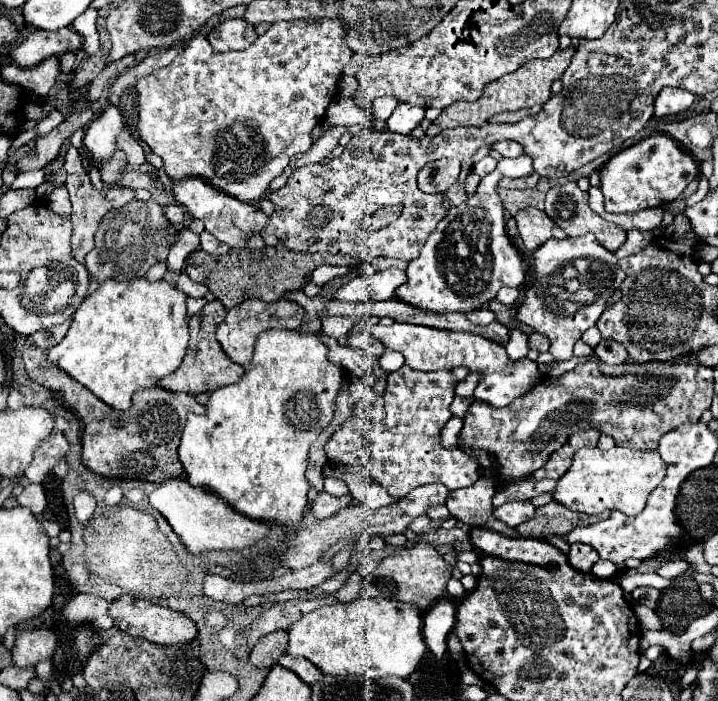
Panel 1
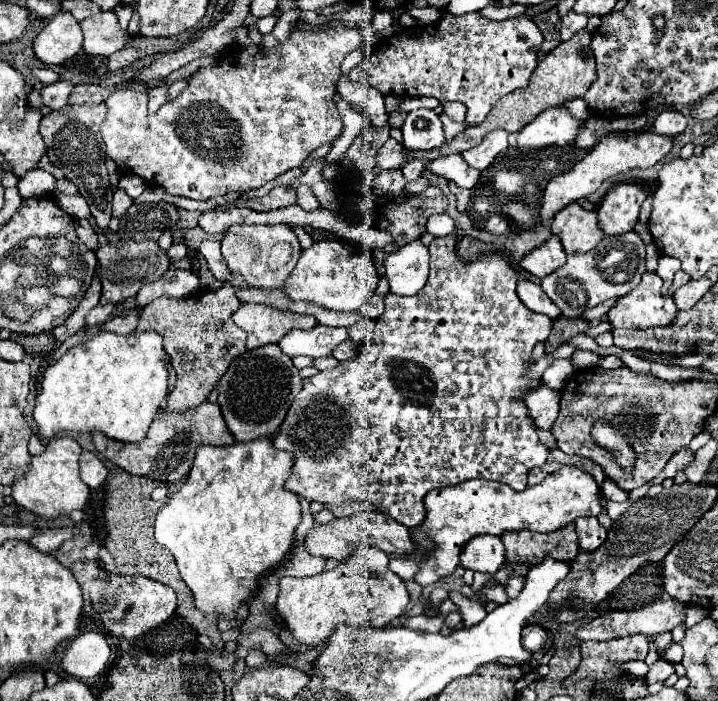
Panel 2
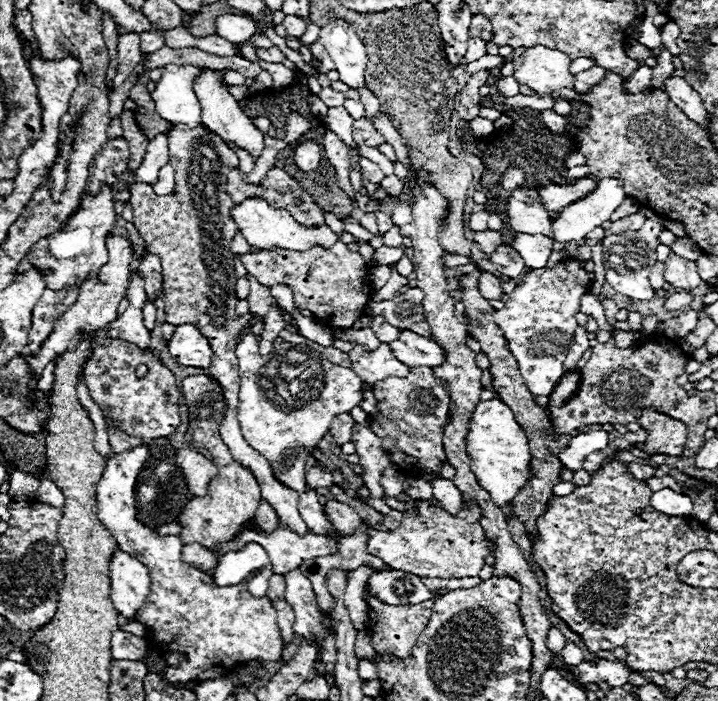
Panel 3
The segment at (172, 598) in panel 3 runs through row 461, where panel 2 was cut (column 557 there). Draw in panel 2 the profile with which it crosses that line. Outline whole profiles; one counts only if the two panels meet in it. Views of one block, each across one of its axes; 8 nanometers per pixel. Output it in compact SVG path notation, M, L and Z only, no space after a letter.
M544 110L536 120L526 124L518 134L514 148L518 152L532 152L548 146L566 146L576 138L576 130L582 122L574 120L566 110Z

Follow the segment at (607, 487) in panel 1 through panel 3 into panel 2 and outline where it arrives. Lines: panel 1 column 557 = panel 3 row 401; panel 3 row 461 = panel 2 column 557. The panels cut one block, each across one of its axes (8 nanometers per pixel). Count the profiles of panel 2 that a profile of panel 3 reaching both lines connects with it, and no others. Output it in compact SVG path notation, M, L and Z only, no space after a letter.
M564 466L558 472L546 476L540 484L526 488L524 492L516 492L514 488L510 488L508 484L502 484L502 482L480 480L480 478L468 480L468 482L462 482L462 484L456 484L456 486L432 490L424 498L426 520L416 530L426 532L436 542L436 548L434 548L432 556L428 556L428 560L420 568L420 572L416 574L416 582L422 584L422 586L430 586L430 584L436 584L442 576L452 574L452 570L458 566L458 556L460 556L462 546L476 534L496 534L496 536L500 536L506 530L524 530L524 528L528 528L532 532L554 532L554 530L560 530L566 524L572 524L576 518L598 516L602 512L600 498L602 498L602 492L600 492L600 486L596 484L596 480L576 466Z

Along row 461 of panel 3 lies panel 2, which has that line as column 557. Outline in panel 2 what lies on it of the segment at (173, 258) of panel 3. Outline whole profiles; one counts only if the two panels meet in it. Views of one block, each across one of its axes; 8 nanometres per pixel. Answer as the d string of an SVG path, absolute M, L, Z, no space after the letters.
M552 234L542 246L534 248L532 252L528 252L528 254L520 260L520 266L522 266L526 272L542 278L542 276L550 274L552 270L564 266L564 258L566 258L566 252L564 252L558 236Z

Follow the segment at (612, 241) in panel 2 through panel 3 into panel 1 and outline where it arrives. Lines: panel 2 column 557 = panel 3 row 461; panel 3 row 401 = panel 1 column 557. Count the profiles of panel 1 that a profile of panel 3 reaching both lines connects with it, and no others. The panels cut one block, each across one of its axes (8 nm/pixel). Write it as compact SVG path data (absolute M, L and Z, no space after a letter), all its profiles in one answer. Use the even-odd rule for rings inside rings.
M586 234L580 238L564 240L550 238L538 250L534 250L532 278L538 284L528 288L528 294L532 294L522 298L516 318L550 340L548 352L554 356L554 360L570 360L574 356L574 342L582 336L586 328L596 324L606 308L606 300L612 296L610 286L620 286L620 282L624 280L624 272L620 270L616 256L600 246L592 234ZM550 288L568 296L550 298Z

